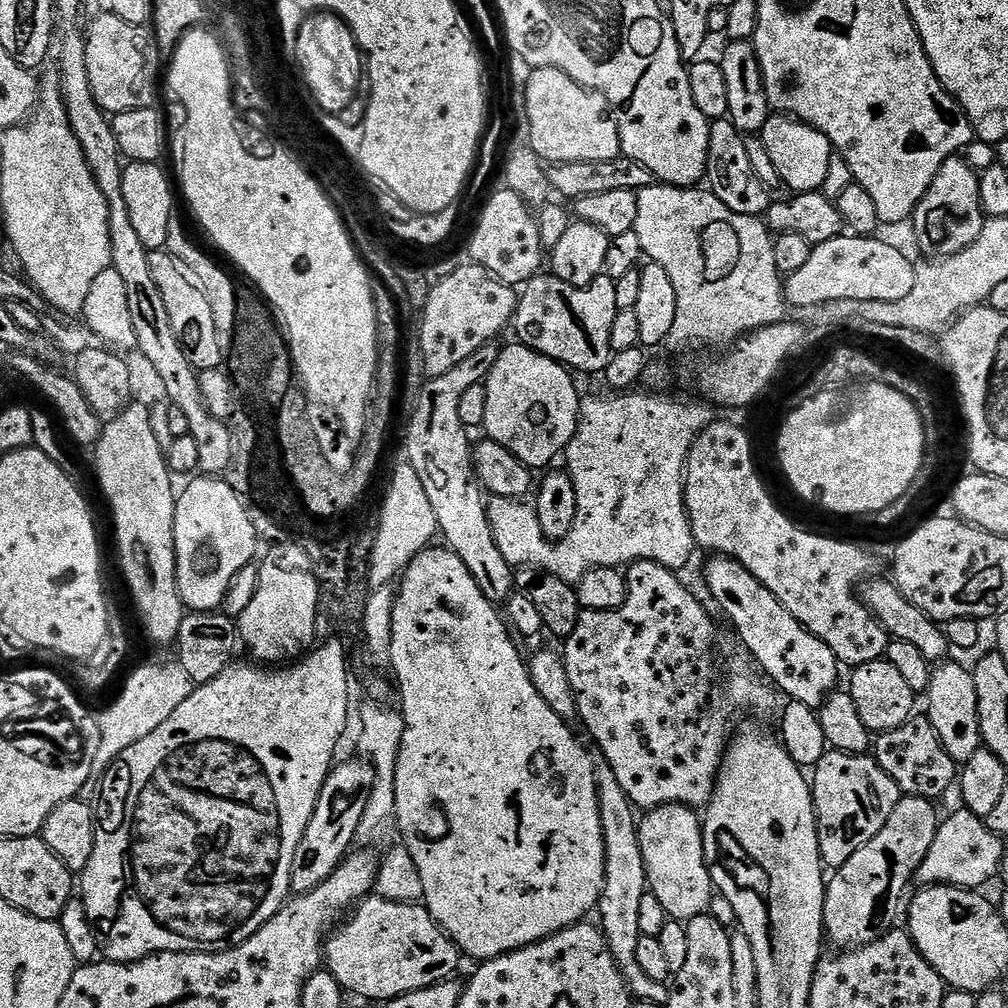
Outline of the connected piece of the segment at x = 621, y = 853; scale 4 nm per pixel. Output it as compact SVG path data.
M596 754L592 756L592 765L595 766L594 782L596 783L596 793L598 794L598 810L602 818L602 830L604 831L604 845L606 846L606 878L604 879L604 889L600 895L598 913L600 912L599 927L604 933L608 949L616 965L620 967L620 973L624 975L624 981L628 984L628 991L632 993L637 1001L649 1000L652 1004L667 1005L668 993L670 991L667 983L659 984L654 982L654 978L646 978L642 966L638 966L638 942L642 935L640 923L644 920L644 896L649 895L650 885L646 874L646 862L642 858L642 846L640 845L640 826L638 823L638 812L631 800L628 799L626 790L622 790L614 770L606 762L606 758Z

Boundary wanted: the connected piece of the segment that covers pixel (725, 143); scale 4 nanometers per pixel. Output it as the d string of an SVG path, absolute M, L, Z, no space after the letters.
M725 118L711 121L710 150L706 162L706 188L714 194L714 198L718 198L718 202L722 202L724 208L730 209L734 214L760 218L774 200L773 197L768 197L770 188L763 184L757 174L754 174L746 144L745 133L739 132L732 125L731 120Z

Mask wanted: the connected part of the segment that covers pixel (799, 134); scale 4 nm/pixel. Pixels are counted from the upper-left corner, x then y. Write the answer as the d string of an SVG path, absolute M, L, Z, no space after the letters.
M772 114L766 122L762 139L770 161L780 175L780 184L788 187L789 193L821 191L834 155L832 143L826 138L826 134L787 114Z

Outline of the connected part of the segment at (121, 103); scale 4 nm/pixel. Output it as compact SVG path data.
M104 10L101 16L92 20L92 25L87 25L86 35L86 71L90 74L90 90L94 90L94 98L100 103L105 113L129 112L139 108L150 108L156 101L156 79L161 79L160 63L162 57L160 47L156 45L155 35L145 25L122 22L111 10Z

